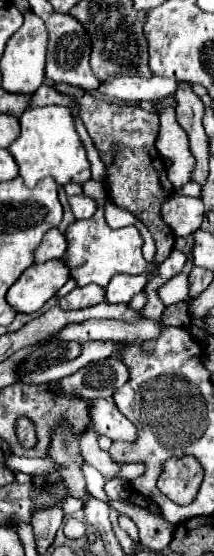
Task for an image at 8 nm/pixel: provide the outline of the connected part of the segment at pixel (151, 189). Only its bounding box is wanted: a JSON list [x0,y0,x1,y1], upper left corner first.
[53,83,175,265]

